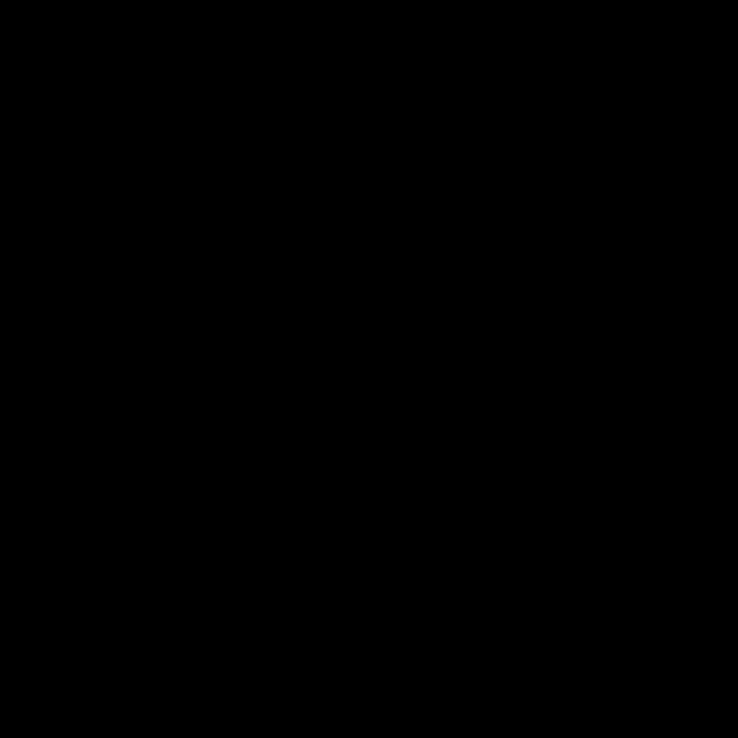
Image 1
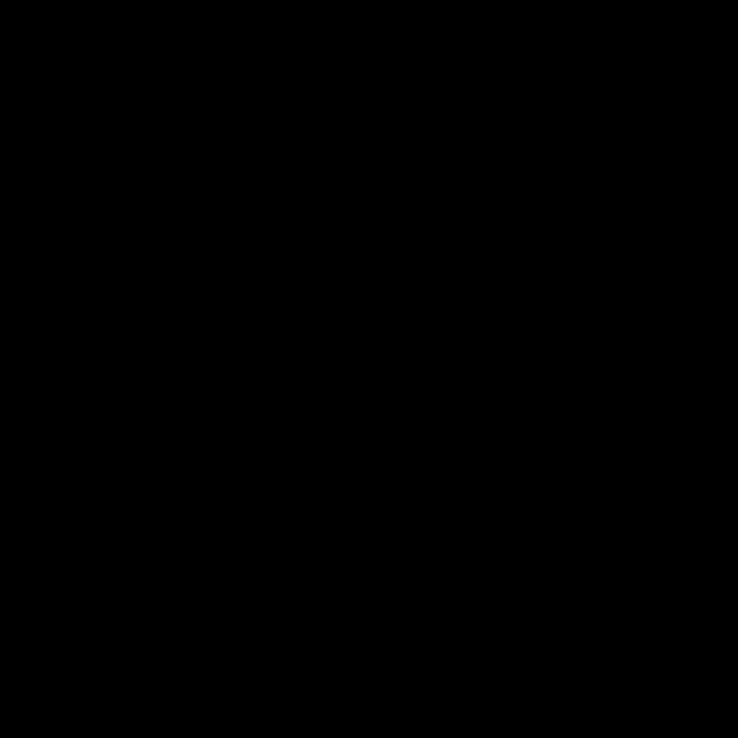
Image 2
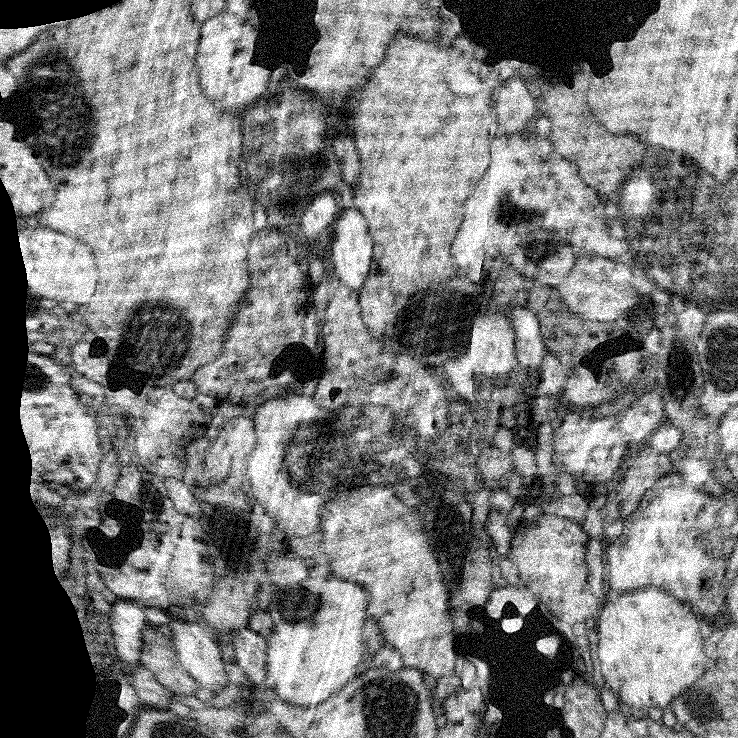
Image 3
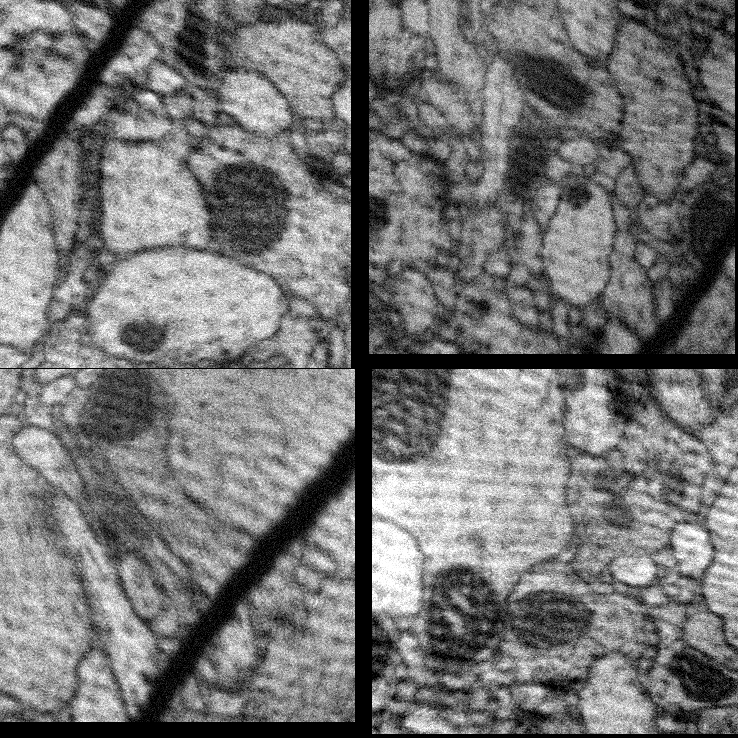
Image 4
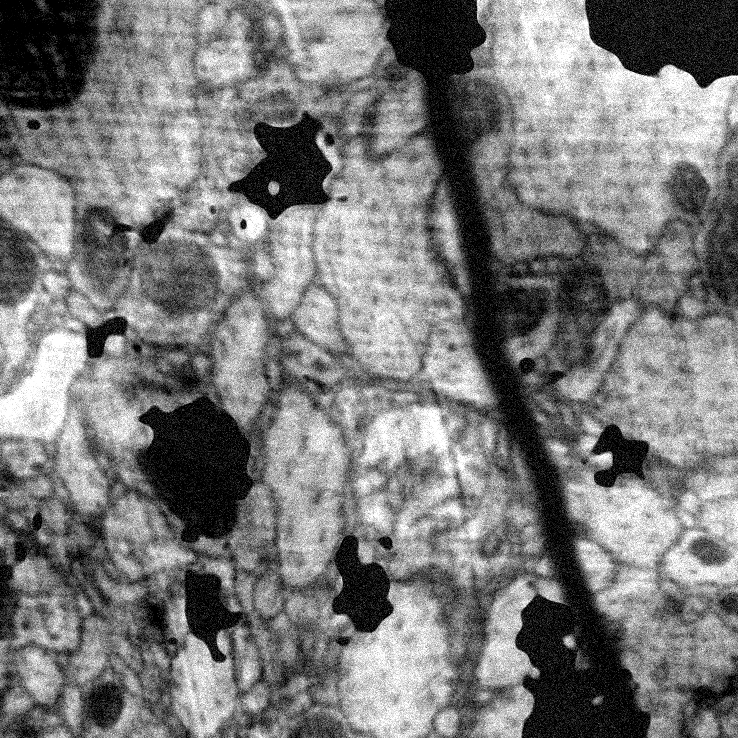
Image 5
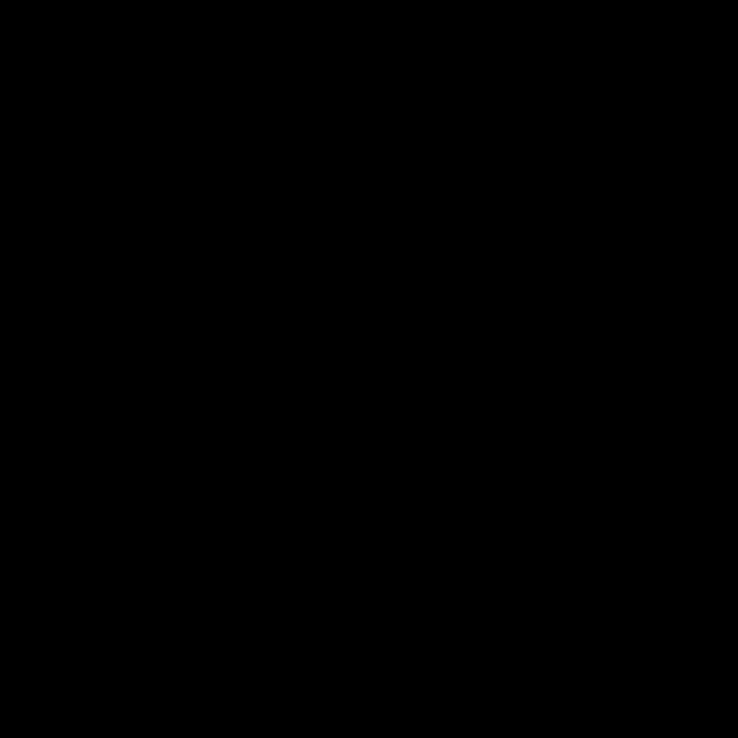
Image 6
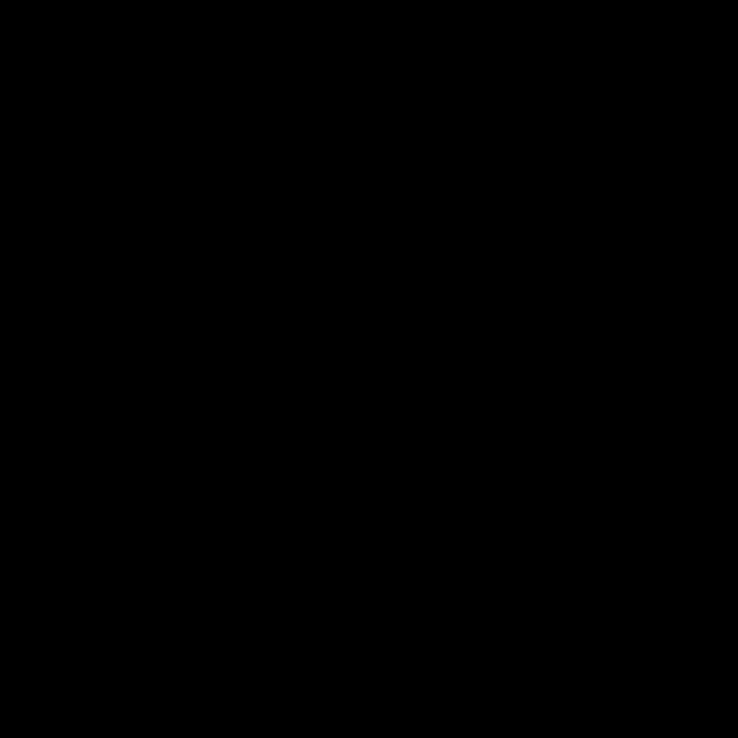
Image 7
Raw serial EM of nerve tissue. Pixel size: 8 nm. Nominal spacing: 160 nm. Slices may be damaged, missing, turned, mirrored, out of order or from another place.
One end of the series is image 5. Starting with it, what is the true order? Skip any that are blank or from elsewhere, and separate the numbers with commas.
5, 4, 3

